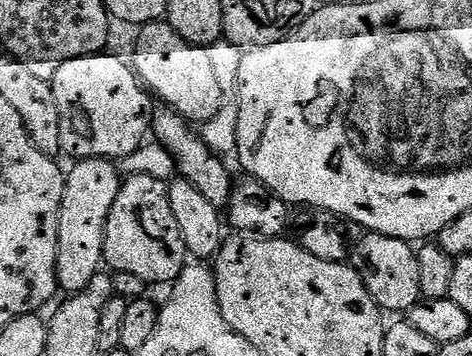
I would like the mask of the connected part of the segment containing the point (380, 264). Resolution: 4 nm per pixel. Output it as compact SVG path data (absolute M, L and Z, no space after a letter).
M367 232L362 236L366 237L360 238L359 241L357 238L356 248L352 253L354 270L368 287L368 291L379 309L387 314L409 314L410 310L423 300L420 287L420 263L415 246L411 242L379 233Z

